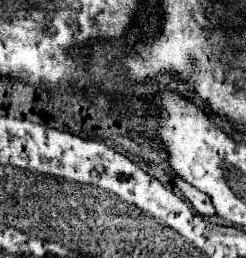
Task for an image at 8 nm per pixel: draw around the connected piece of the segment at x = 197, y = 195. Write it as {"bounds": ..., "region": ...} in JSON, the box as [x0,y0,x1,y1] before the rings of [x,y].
{"bounds":[176,177,214,215],"region":[[[176,177],[176,187],[182,191],[182,195],[192,203],[192,207],[200,213],[200,215],[214,215],[214,205],[210,205],[210,197],[206,197],[206,193],[194,189],[190,183],[182,181],[180,177]]]}

